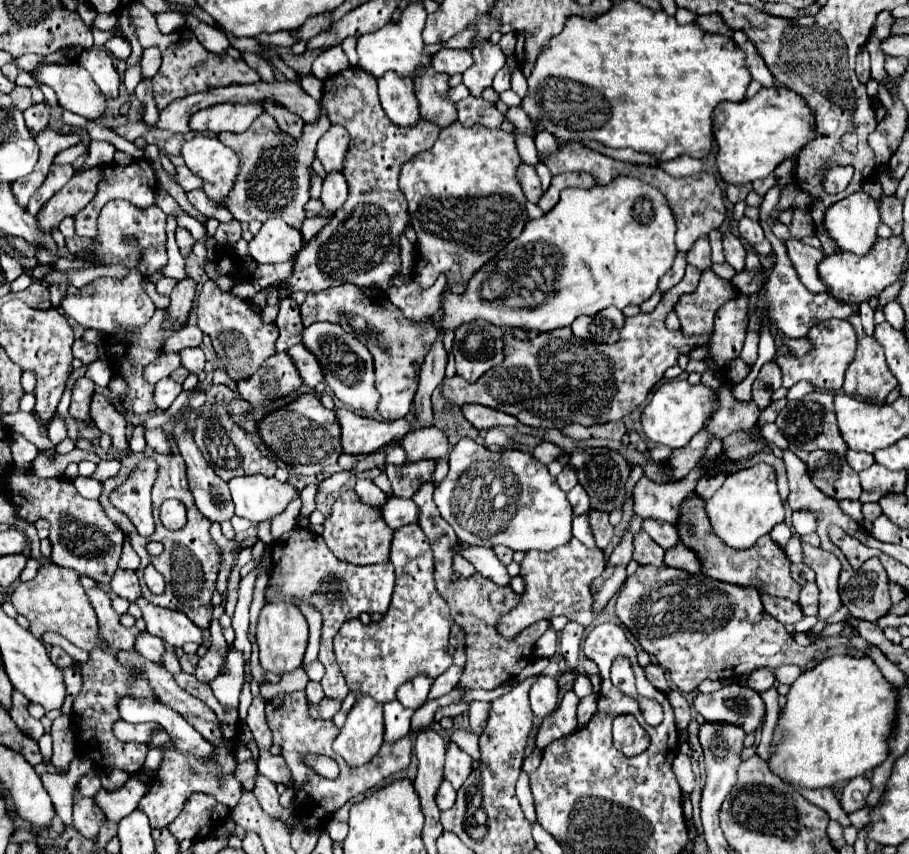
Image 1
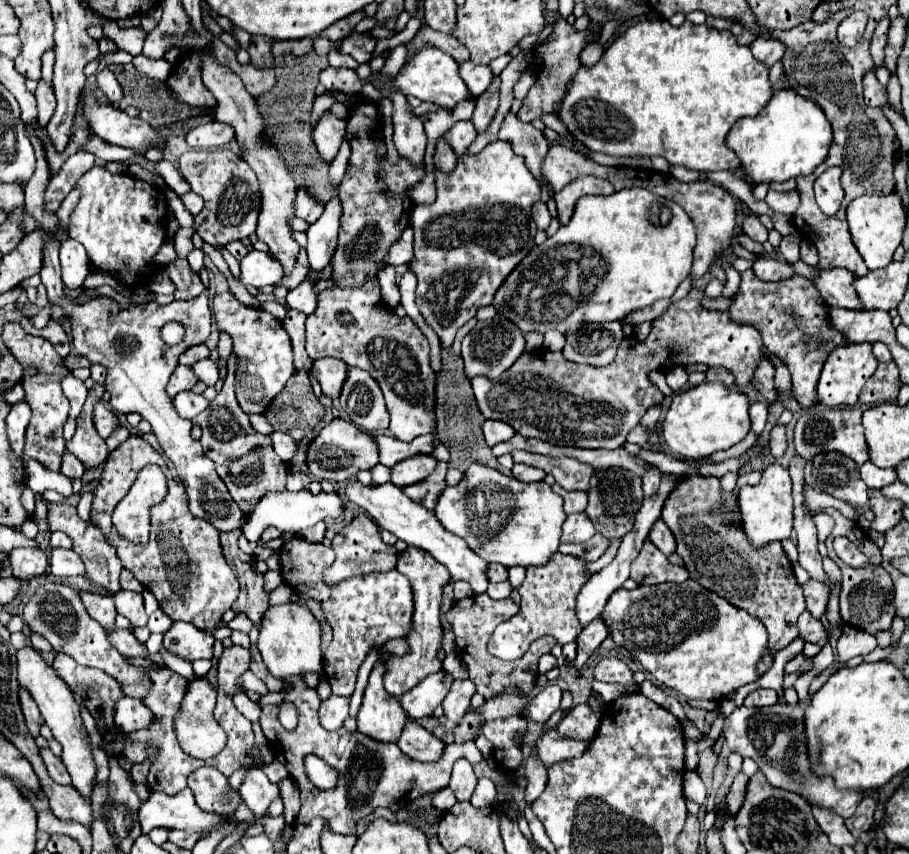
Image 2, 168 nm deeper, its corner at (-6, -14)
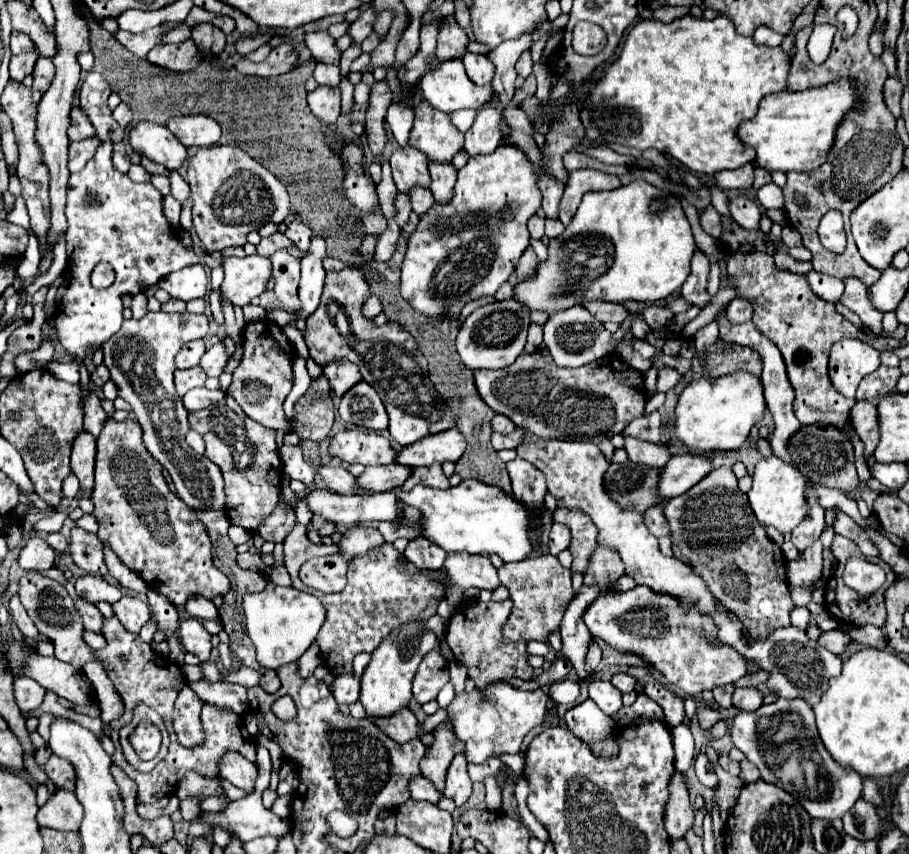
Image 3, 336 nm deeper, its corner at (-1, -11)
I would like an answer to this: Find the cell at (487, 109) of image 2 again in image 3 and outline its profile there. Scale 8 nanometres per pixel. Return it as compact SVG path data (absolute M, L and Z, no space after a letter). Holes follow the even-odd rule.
M486 106L486 108L478 110L474 126L466 132L464 150L468 152L468 156L490 154L500 146L500 142L502 142L502 136L498 132L500 118L502 116L500 116L500 112L496 108Z

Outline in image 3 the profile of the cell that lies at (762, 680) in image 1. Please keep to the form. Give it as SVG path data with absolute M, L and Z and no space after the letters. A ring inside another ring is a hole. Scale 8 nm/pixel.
M736 688L732 694L732 706L738 710L758 710L762 706L762 692L756 688Z

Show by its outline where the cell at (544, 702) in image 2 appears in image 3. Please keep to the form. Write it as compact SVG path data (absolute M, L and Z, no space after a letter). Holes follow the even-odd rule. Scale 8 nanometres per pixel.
M562 680L562 682L554 682L548 692L546 688L538 688L538 690L520 690L508 682L494 682L494 684L486 684L486 688L476 688L472 692L460 692L454 696L454 700L446 706L446 720L452 722L452 730L456 734L458 740L462 740L466 744L466 756L468 762L472 764L482 764L486 758L498 758L500 754L518 754L520 752L520 744L524 740L524 736L536 728L542 726L544 716L546 716L546 702L554 700L558 704L568 704L574 702L580 694L580 684L574 680Z

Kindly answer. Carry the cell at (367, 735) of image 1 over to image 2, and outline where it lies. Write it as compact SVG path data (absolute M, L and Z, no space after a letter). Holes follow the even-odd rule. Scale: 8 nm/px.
M375 665L369 675L369 683L363 695L363 705L357 715L357 729L359 733L375 739L377 743L397 743L407 715L401 709L399 699L391 697L383 689L383 669Z

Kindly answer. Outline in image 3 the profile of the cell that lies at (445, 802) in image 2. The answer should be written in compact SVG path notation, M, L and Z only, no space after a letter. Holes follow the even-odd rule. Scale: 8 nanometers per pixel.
M414 776L414 778L410 778L410 798L436 804L440 800L440 792L424 776Z

